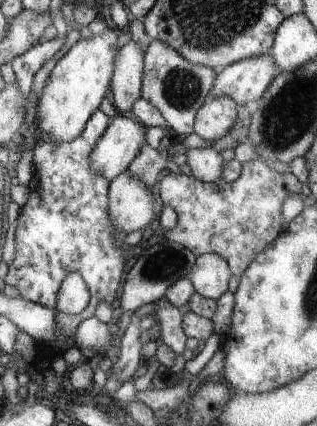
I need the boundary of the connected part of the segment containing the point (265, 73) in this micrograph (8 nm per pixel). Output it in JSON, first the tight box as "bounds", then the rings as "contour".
{"bounds":[209,52,277,107],"contour":[[[270,52],[239,60],[216,73],[209,97],[229,96],[240,106],[250,107],[263,96],[277,74],[275,56]]]}

